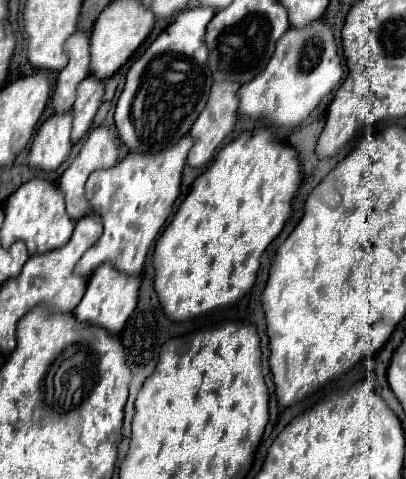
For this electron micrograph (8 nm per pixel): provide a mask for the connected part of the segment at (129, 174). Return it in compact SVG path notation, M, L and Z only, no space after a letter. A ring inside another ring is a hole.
M183 136L175 146L157 152L157 154L141 154L129 152L119 164L107 170L97 170L89 176L85 192L93 212L101 216L103 234L101 238L79 258L75 272L83 278L89 278L93 270L105 262L113 260L117 268L125 274L141 274L143 264L149 252L149 246L157 238L159 230L167 222L173 202L179 196L181 172L185 166L185 158L193 146L189 136Z

